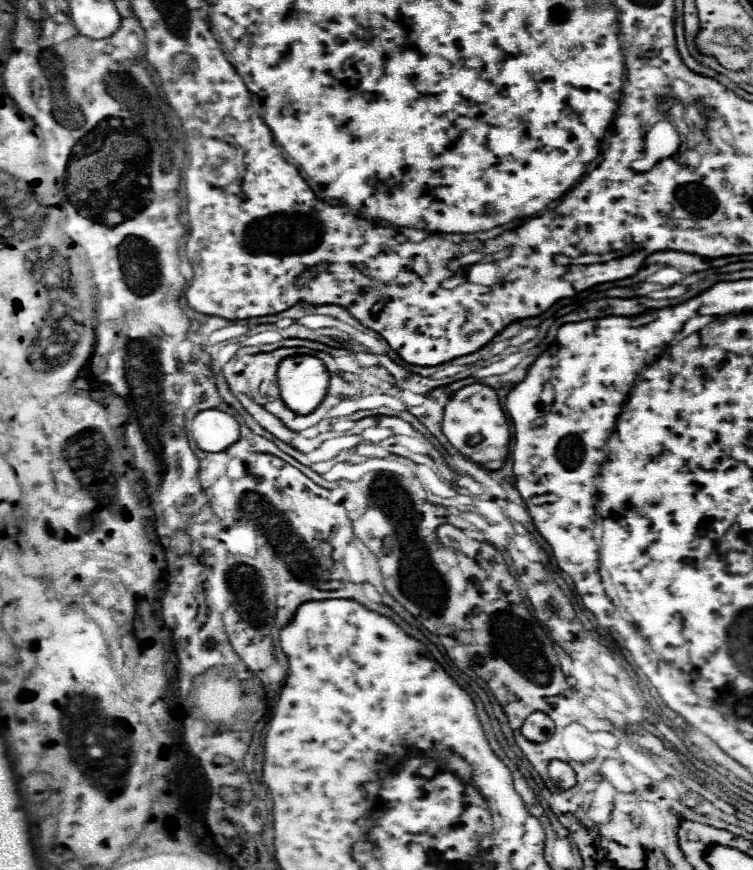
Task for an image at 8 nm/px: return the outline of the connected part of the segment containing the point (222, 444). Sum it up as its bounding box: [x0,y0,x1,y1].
[192,409,240,453]

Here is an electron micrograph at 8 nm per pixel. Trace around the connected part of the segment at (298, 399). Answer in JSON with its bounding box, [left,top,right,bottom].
[278,355,328,415]

